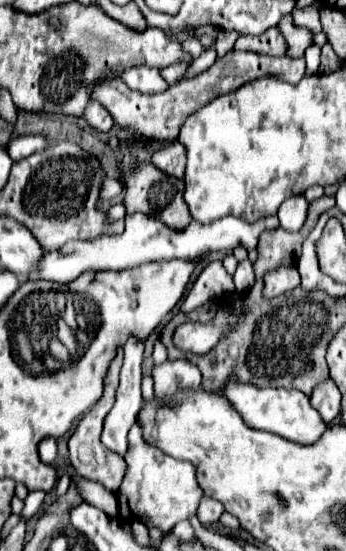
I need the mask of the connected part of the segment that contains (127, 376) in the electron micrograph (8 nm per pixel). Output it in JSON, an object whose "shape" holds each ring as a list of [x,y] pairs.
{"shape":[[[130,336],[130,340],[126,340],[124,344],[124,364],[122,364],[122,372],[120,372],[120,386],[118,386],[118,396],[116,396],[116,404],[114,408],[108,412],[101,434],[101,442],[116,454],[126,454],[126,434],[130,430],[130,426],[136,422],[136,416],[142,408],[142,394],[140,394],[140,378],[142,378],[142,356],[144,356],[144,340],[138,340],[136,336]]]}

